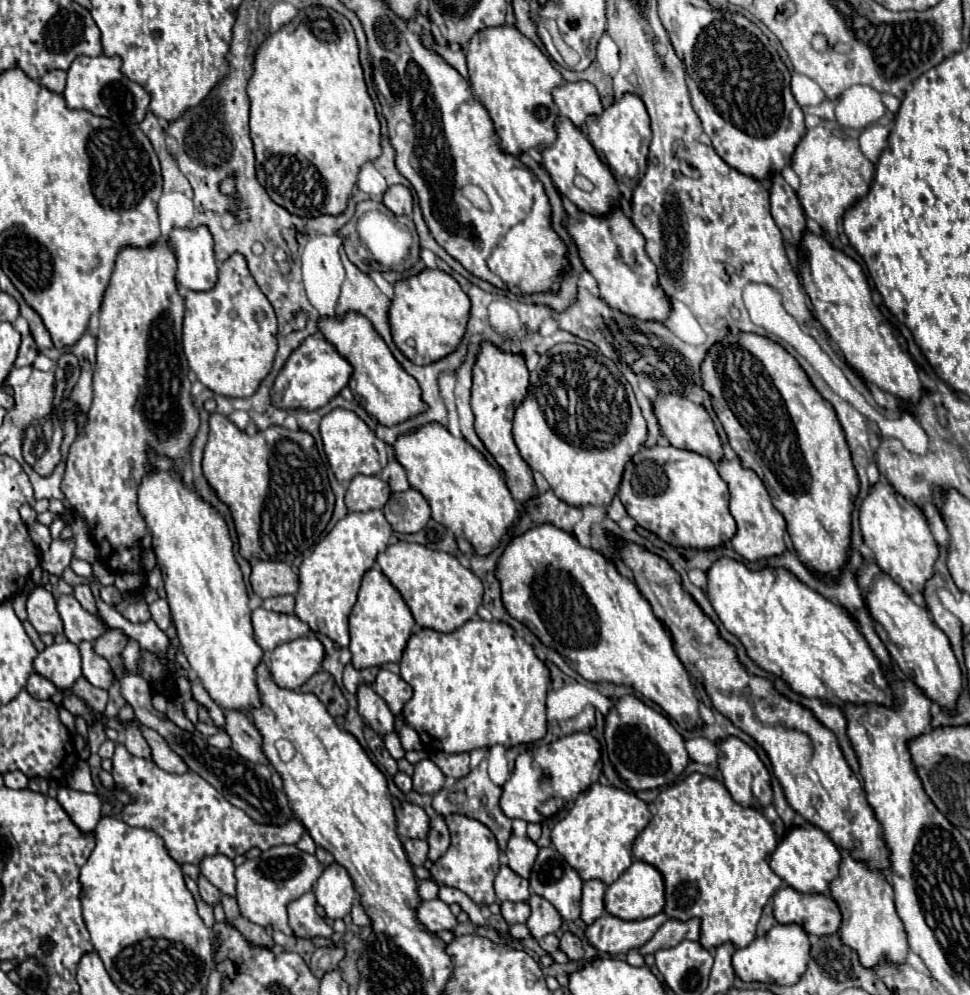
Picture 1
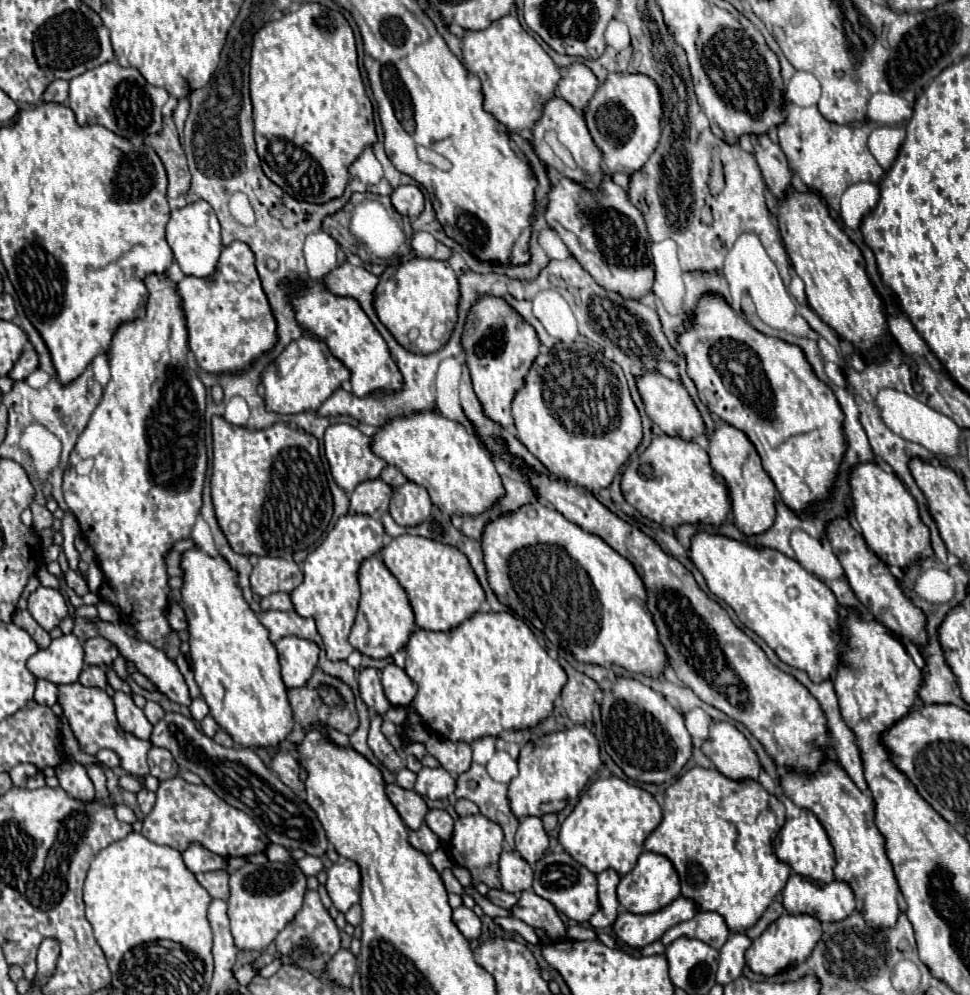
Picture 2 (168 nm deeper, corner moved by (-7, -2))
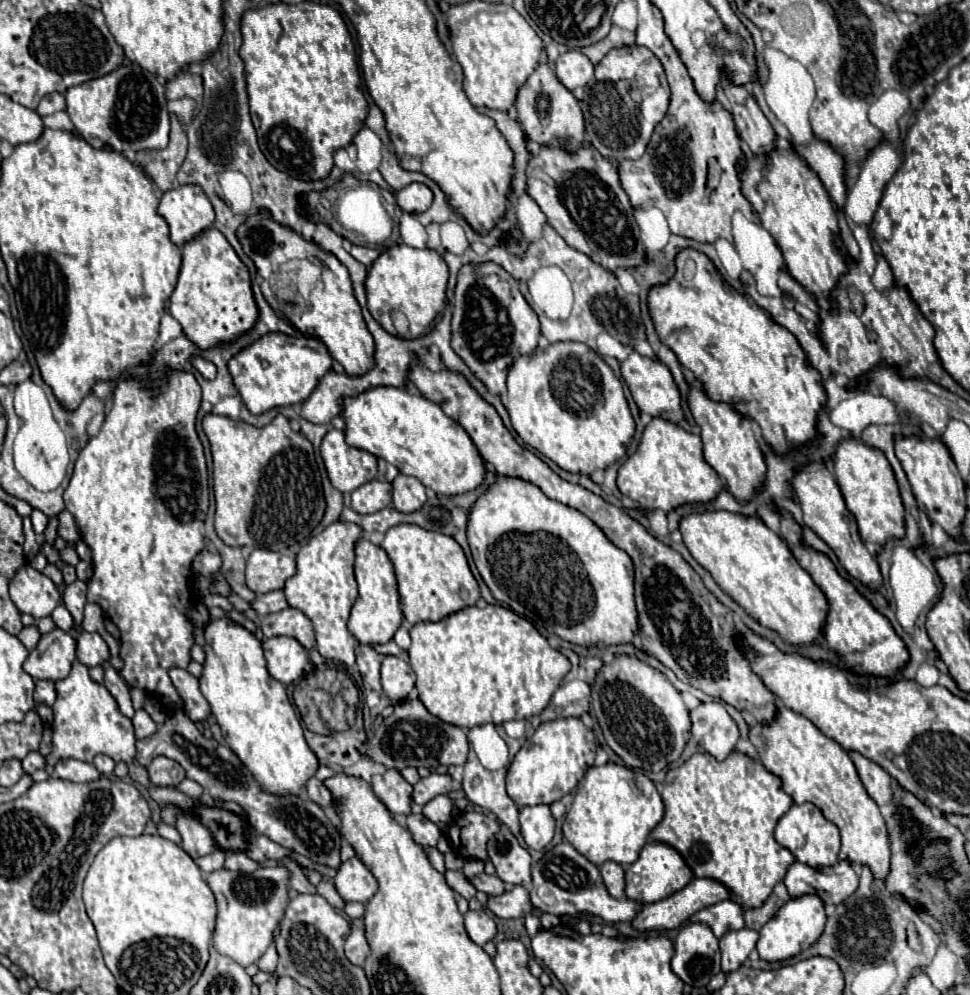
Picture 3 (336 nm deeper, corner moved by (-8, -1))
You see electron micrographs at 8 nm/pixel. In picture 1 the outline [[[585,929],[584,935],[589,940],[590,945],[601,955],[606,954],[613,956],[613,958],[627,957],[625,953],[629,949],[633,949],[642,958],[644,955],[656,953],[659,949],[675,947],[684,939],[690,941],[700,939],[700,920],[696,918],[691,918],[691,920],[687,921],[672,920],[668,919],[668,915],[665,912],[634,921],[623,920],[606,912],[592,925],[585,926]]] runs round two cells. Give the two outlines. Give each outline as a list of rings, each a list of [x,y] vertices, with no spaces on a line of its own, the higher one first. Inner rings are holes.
[[[606,912],[592,925],[585,926],[584,935],[601,955],[625,958],[629,949],[637,952],[652,939],[667,918],[665,912],[660,912],[653,917],[627,921]]]
[[[691,918],[687,921],[668,919],[657,928],[653,938],[638,949],[639,957],[654,954],[659,949],[675,947],[684,939],[698,941],[700,939],[700,920]]]

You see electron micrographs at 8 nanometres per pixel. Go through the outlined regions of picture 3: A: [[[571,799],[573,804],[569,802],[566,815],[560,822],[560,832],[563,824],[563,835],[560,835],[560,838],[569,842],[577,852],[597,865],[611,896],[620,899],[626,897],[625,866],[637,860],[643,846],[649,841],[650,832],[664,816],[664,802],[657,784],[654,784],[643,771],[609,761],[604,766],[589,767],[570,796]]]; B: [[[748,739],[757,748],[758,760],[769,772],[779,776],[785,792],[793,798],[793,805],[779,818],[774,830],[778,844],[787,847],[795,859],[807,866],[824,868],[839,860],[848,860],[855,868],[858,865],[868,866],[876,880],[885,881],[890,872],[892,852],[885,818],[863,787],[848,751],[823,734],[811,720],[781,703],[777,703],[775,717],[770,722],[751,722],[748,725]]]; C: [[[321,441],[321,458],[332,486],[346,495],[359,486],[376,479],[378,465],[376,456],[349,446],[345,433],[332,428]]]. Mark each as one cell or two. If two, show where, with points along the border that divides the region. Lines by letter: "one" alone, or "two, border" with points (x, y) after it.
A: two, border (624, 866), (609, 859), (598, 867)
B: two, border (793, 803), (808, 801), (816, 805), (838, 828), (840, 838), (838, 857), (840, 859)
C: one

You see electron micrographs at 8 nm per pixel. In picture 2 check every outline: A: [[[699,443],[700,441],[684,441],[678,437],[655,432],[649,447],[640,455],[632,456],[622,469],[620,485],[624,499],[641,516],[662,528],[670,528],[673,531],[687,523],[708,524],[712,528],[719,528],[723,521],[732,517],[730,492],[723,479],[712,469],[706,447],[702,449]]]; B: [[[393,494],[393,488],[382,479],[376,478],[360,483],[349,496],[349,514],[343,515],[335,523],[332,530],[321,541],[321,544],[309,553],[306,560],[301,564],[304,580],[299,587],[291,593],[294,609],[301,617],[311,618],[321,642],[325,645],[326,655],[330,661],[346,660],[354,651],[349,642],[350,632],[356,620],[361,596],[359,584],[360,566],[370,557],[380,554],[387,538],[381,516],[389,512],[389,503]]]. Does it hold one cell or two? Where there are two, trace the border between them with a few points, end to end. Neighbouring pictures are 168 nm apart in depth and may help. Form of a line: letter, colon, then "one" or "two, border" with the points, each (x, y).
A: one
B: two, border (350, 513), (358, 512), (379, 517)

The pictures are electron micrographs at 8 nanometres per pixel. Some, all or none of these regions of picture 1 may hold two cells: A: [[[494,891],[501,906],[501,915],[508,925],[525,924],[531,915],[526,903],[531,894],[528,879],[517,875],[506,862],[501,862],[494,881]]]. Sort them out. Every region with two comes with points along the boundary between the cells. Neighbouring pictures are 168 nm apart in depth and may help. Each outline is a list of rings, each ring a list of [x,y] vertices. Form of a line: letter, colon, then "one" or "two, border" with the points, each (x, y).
A: two, border (526, 901), (502, 900), (499, 902)

